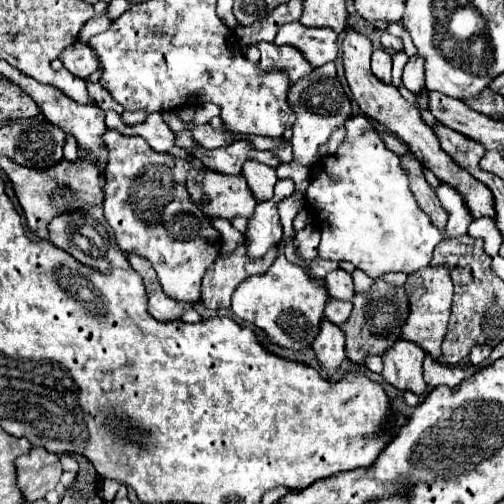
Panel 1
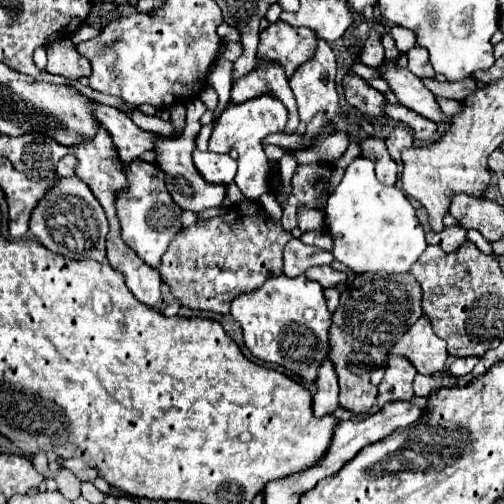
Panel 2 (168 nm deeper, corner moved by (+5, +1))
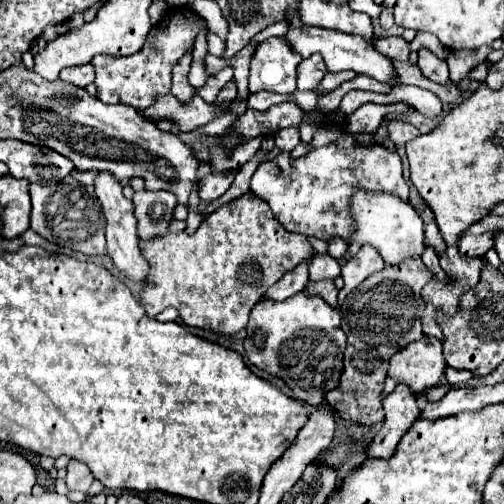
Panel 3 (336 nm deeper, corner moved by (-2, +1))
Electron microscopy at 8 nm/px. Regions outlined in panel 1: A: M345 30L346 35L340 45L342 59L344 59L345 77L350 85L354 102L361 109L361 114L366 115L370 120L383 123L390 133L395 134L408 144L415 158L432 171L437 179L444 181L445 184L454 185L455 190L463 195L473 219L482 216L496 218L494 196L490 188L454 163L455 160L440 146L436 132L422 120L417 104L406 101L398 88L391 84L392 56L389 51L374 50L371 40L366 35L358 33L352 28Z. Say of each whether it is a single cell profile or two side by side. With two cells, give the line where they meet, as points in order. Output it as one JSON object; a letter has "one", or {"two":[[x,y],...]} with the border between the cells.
{"A":{"two":[[373,49],[370,56],[370,69],[382,81],[390,84]]}}

